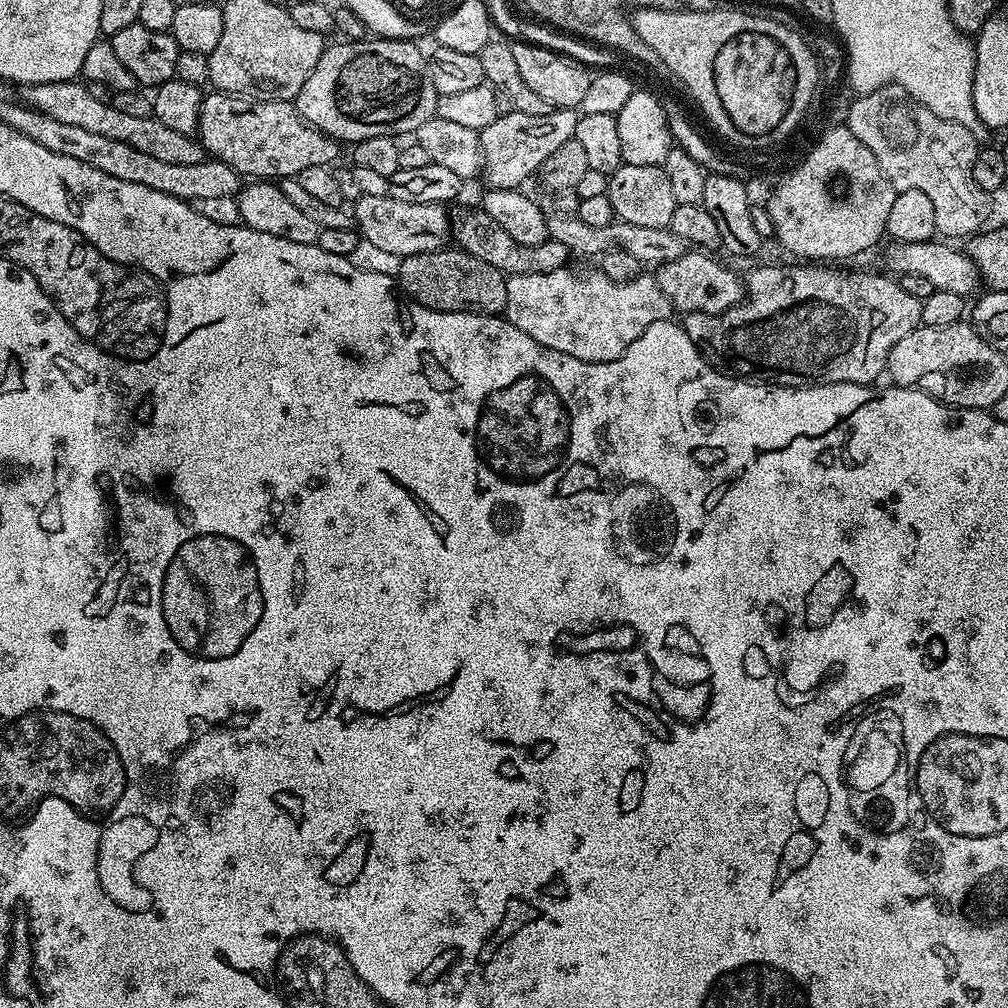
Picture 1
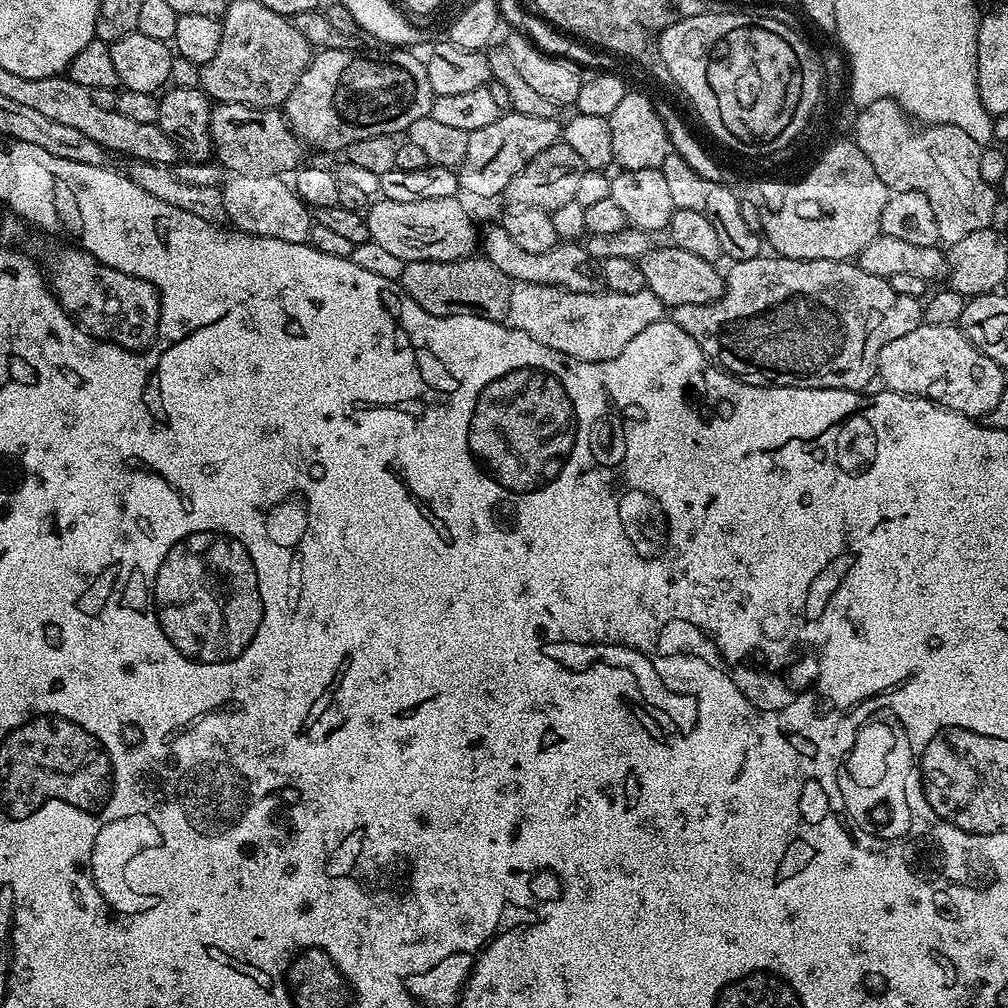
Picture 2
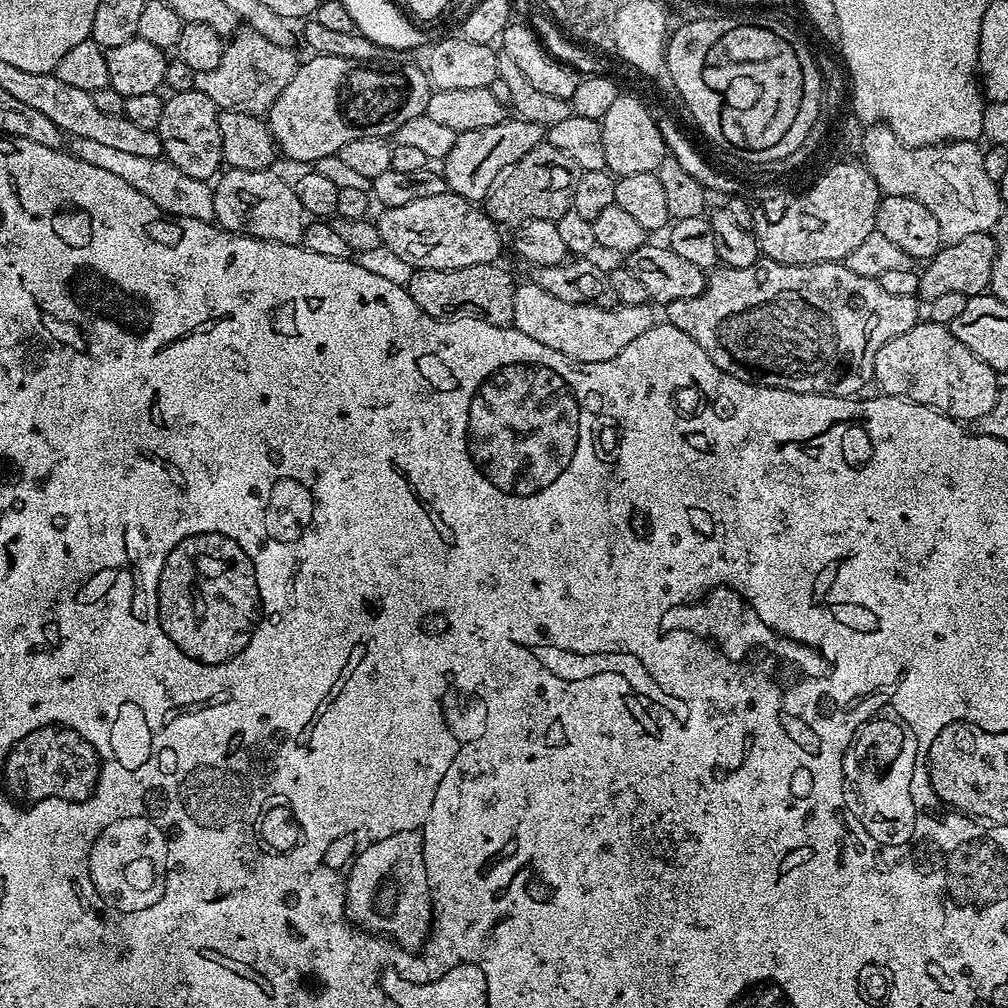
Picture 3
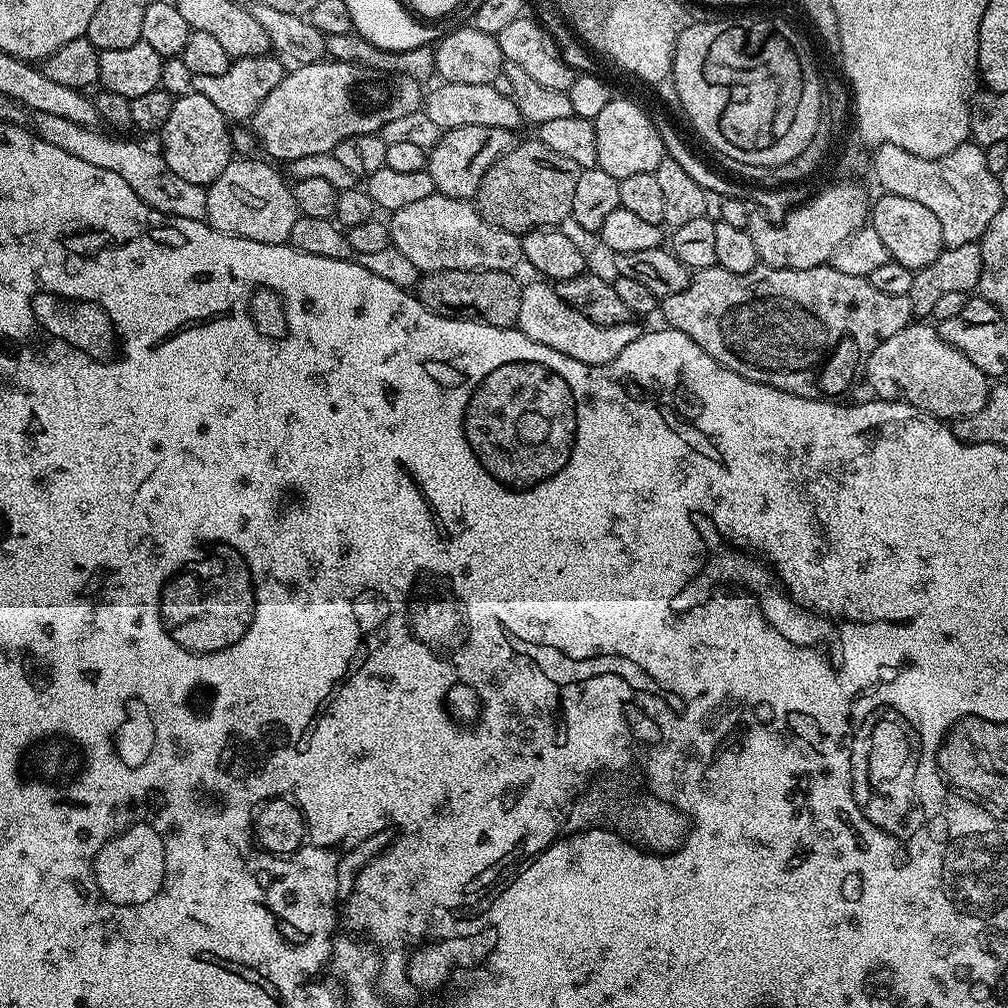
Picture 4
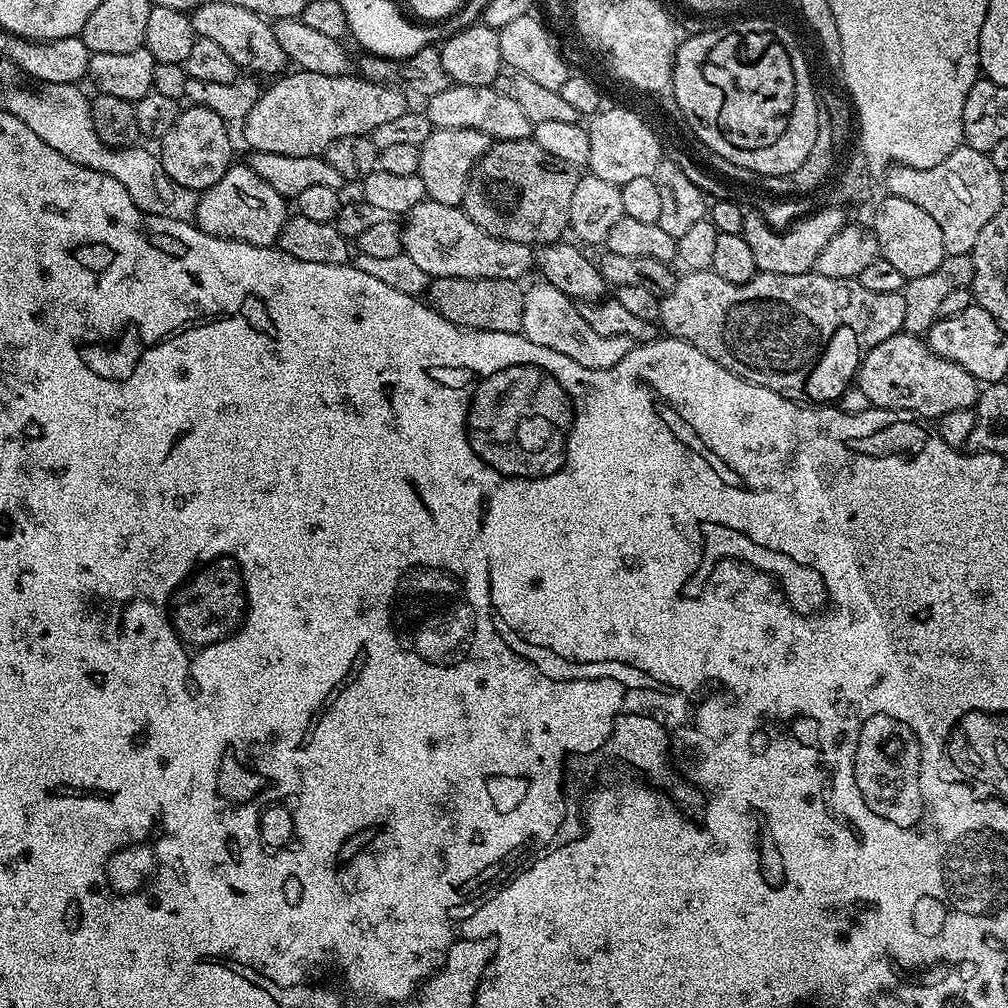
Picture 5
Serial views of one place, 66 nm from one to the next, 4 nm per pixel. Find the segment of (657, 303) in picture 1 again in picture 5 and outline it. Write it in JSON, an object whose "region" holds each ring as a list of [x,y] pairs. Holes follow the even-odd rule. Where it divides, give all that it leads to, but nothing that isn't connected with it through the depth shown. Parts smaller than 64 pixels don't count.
{"region":[[[543,282],[527,285],[524,288],[524,301],[522,302],[522,326],[520,332],[534,346],[546,346],[550,350],[558,350],[558,354],[566,354],[566,358],[574,358],[578,366],[586,366],[590,370],[606,370],[626,354],[630,354],[633,342],[625,336],[607,336],[598,334],[582,318],[579,307],[571,296],[562,294],[558,286],[550,286]]]}

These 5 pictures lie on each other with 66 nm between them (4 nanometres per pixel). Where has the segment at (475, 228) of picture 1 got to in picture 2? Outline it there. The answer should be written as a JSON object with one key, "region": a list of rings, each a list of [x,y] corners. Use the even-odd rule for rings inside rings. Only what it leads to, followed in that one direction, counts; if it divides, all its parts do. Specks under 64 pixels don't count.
{"region":[[[496,222],[496,224],[490,225],[485,232],[483,229],[482,255],[485,260],[498,266],[498,270],[502,270],[502,274],[506,274],[509,280],[517,284],[549,284],[571,292],[595,292],[598,288],[598,268],[583,243],[558,242],[553,248],[542,254],[533,254],[522,250],[522,246],[517,246],[514,238],[510,238],[503,223]]]}

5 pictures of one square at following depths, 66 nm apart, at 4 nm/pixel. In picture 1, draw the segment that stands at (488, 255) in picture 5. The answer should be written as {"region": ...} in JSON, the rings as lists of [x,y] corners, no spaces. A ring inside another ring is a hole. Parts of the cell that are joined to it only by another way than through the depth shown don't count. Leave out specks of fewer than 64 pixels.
{"region":[[[361,195],[354,208],[354,224],[361,237],[390,254],[398,254],[402,258],[410,254],[426,254],[449,243],[450,212],[443,204],[398,202],[398,198],[390,195]]]}

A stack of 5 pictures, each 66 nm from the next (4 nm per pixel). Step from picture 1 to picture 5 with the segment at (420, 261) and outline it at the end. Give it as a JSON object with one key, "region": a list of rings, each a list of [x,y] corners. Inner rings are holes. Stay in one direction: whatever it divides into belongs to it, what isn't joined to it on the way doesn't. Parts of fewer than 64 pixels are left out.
{"region":[[[442,278],[429,283],[426,303],[439,316],[459,328],[473,328],[479,332],[519,333],[522,326],[524,288],[515,280],[502,278]]]}

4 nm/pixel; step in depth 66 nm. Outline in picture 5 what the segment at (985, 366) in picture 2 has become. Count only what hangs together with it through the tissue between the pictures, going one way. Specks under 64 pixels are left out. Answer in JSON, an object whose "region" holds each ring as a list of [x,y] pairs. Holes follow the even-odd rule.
{"region":[[[903,330],[886,338],[886,342],[878,342],[878,346],[874,346],[870,351],[864,353],[855,383],[862,390],[862,394],[866,394],[866,398],[870,398],[873,408],[906,410],[917,418],[925,418],[924,416],[939,418],[945,416],[950,410],[971,408],[980,396],[981,389],[977,380],[969,372],[962,370],[962,366],[934,354],[934,350],[930,350],[921,337],[912,336]]]}

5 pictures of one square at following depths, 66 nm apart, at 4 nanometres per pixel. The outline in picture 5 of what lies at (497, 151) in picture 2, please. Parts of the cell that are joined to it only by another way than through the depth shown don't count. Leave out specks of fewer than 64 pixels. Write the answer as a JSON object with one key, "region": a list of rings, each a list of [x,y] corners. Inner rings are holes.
{"region":[[[433,128],[430,138],[426,138],[426,142],[420,145],[416,171],[416,175],[422,178],[425,197],[434,202],[442,202],[442,206],[461,207],[468,185],[468,175],[475,164],[488,153],[493,143],[492,137],[482,134],[482,130]]]}

